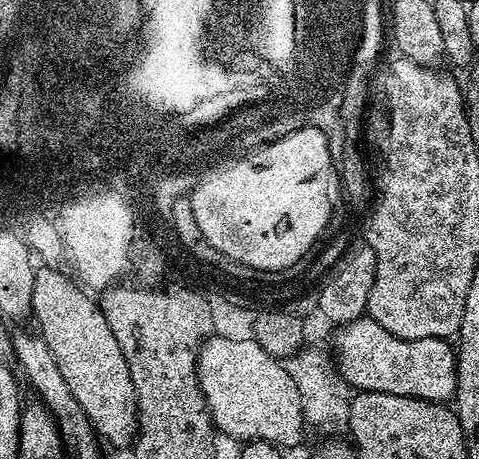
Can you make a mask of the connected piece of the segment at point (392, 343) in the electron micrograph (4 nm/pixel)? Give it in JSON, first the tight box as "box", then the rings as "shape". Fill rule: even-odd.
{"box":[334,317,456,404],"shape":[[[367,317],[343,324],[337,331],[334,367],[357,392],[381,391],[443,404],[455,396],[456,351],[448,339],[399,339]]]}

